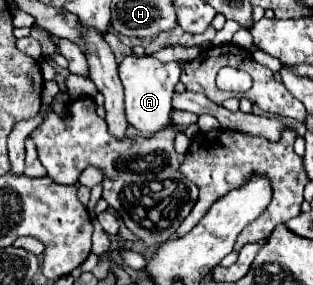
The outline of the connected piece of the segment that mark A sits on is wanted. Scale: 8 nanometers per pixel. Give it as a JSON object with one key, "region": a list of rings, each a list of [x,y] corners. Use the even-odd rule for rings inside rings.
{"region":[[[125,56],[119,64],[119,78],[125,88],[125,114],[141,134],[155,134],[171,126],[171,98],[179,82],[181,68],[177,62],[161,62],[155,56]]]}

